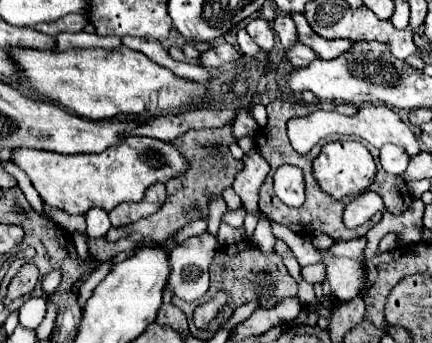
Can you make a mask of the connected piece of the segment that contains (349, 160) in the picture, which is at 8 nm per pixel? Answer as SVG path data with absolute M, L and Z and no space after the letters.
M353 140L329 142L321 148L319 156L313 160L313 176L319 188L323 188L323 192L327 192L335 200L365 192L373 184L375 174L377 174L377 168L371 152L361 142L353 142Z

